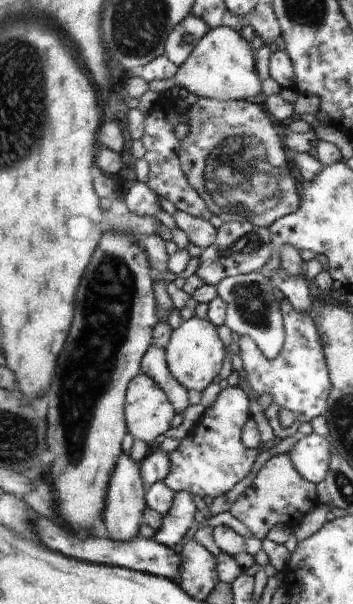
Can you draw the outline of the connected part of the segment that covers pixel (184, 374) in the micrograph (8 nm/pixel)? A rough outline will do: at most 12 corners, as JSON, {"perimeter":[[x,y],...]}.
{"perimeter":[[208,318],[172,331],[164,352],[188,391],[202,392],[226,358]]}

